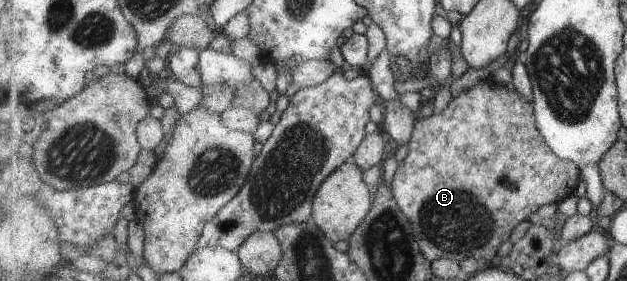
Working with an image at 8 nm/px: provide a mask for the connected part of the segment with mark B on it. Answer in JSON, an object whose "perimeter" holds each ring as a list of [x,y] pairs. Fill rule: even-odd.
{"perimeter":[[[483,79],[469,89],[459,93],[439,113],[434,113],[425,118],[417,118],[414,124],[411,141],[408,143],[409,152],[405,159],[401,161],[395,171],[391,191],[397,200],[398,206],[401,207],[403,213],[407,215],[411,222],[415,237],[419,241],[419,245],[423,255],[434,262],[441,258],[461,261],[470,257],[474,257],[487,264],[492,264],[498,260],[500,247],[511,237],[513,229],[521,223],[529,219],[533,213],[537,213],[545,203],[559,204],[563,199],[573,195],[577,185],[579,185],[581,170],[573,160],[561,159],[560,156],[553,151],[552,147],[546,142],[545,136],[539,131],[536,111],[533,103],[519,91],[509,91],[505,83],[498,83],[492,79]]]}

